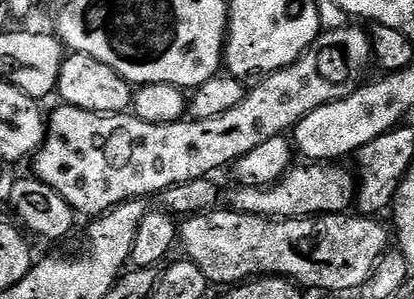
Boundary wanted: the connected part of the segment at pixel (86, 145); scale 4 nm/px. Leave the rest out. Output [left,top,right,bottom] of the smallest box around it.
[33,28,373,219]

